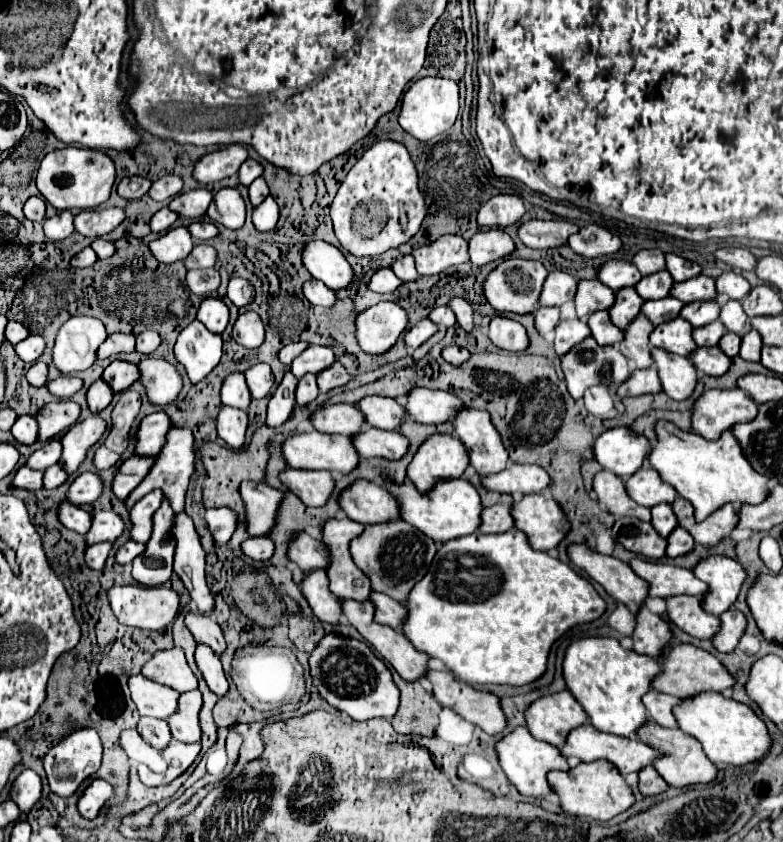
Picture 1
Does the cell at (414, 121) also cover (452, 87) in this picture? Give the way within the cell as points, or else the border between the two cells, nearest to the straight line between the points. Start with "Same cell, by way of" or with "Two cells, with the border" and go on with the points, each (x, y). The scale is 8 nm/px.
Same cell, by way of (437, 108)

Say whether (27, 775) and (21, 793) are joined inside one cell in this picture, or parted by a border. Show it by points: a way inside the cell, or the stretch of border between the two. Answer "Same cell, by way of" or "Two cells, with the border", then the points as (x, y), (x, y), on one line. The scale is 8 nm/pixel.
Same cell, by way of (29, 785)

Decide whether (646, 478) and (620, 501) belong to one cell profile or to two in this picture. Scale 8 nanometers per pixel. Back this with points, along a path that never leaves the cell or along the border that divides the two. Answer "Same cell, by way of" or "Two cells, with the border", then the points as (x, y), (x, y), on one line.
Two cells, with the border (625, 478), (626, 490), (628, 491), (630, 498), (633, 498), (636, 504), (651, 509)

